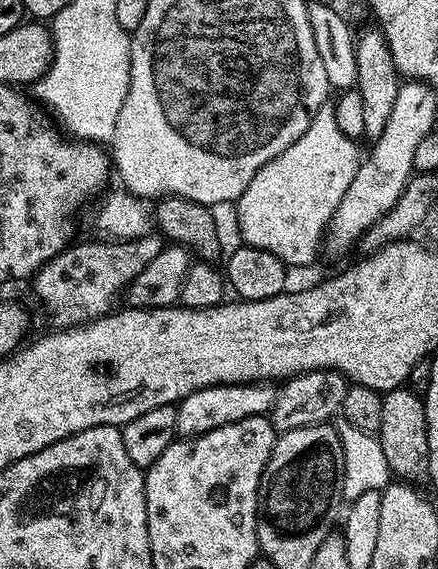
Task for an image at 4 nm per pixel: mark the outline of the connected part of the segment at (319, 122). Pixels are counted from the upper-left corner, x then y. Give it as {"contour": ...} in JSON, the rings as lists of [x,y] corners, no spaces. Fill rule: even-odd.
{"contour":[[[325,107],[317,111],[312,117],[310,127],[306,127],[306,131],[302,131],[302,135],[298,139],[294,139],[294,143],[290,143],[290,147],[286,147],[286,151],[282,151],[274,159],[270,159],[270,163],[266,163],[254,175],[254,179],[250,179],[250,187],[246,187],[246,191],[242,191],[242,195],[235,201],[234,209],[236,209],[236,225],[240,228],[240,241],[245,245],[261,249],[262,251],[270,251],[270,255],[274,255],[279,261],[283,261],[285,266],[292,265],[308,265],[319,254],[322,249],[322,238],[327,230],[330,219],[334,215],[334,211],[338,207],[338,203],[342,203],[342,195],[346,195],[346,187],[350,187],[350,179],[354,179],[354,175],[358,171],[362,160],[362,153],[356,150],[356,145],[340,130],[340,121],[330,111],[331,108]]]}

